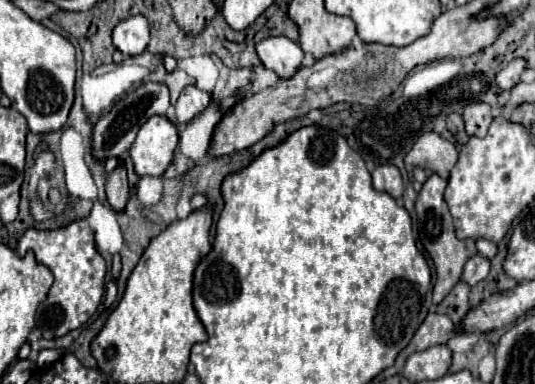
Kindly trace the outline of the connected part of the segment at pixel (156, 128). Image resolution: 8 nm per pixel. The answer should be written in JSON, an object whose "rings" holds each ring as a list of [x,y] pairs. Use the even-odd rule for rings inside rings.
{"rings":[[[153,115],[141,129],[131,147],[131,161],[137,177],[161,177],[175,157],[177,127],[159,115]]]}

